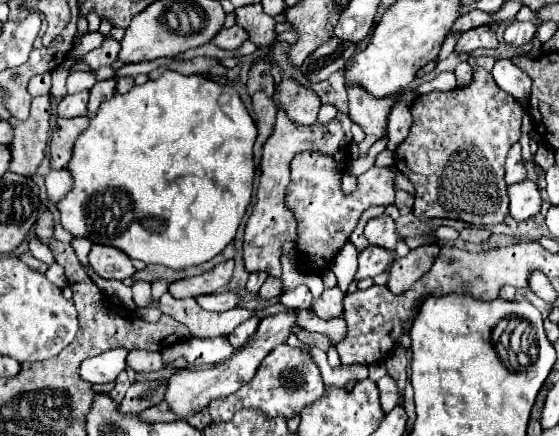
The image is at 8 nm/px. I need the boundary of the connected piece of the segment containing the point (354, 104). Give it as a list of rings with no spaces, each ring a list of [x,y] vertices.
[[[348,85],[346,91],[348,91],[348,115],[366,131],[366,139],[358,145],[360,147],[358,155],[366,157],[372,143],[384,135],[390,105],[394,103],[402,91],[398,92],[392,99],[390,97],[388,99],[370,97],[370,93],[360,89],[360,85]]]

